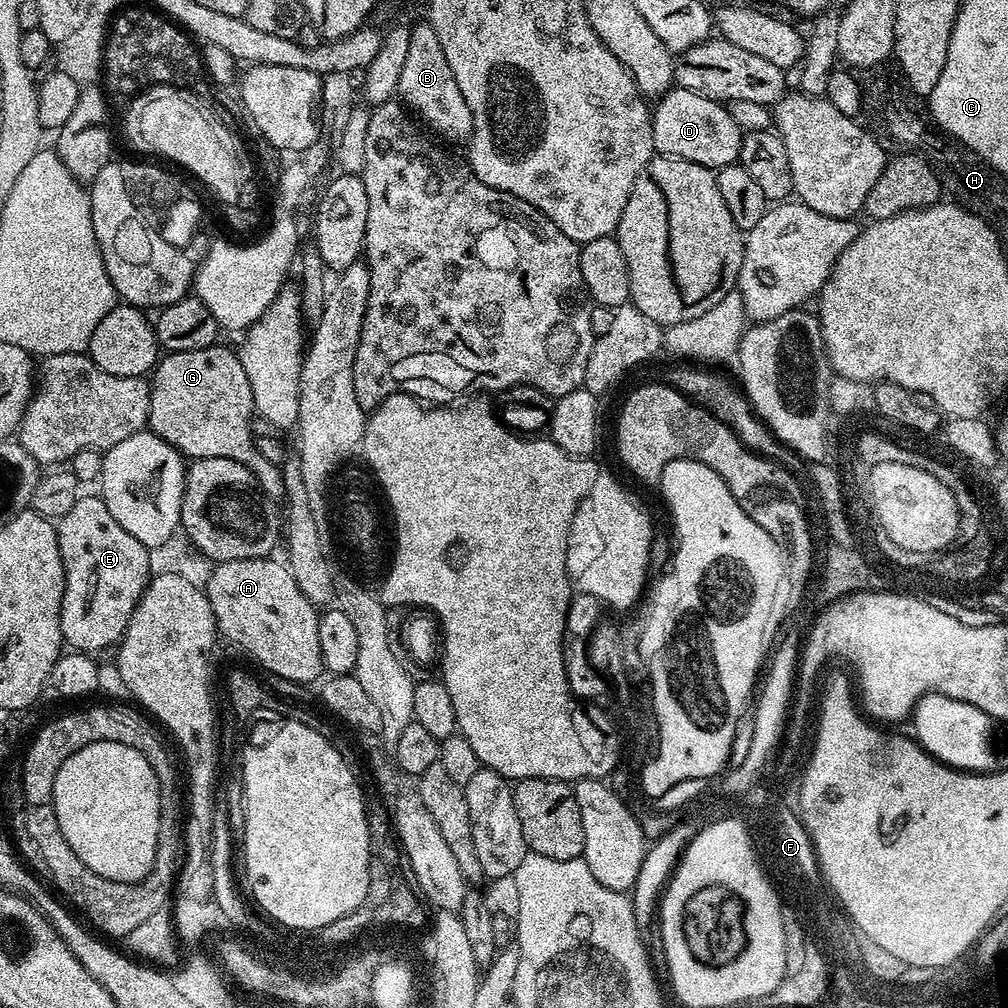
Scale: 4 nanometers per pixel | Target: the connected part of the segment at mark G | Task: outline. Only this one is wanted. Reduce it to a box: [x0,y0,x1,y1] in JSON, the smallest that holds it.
[147,347,284,501]

